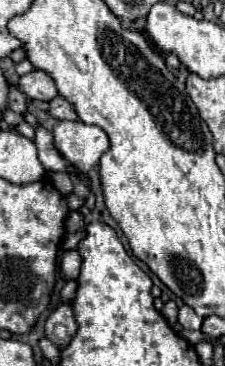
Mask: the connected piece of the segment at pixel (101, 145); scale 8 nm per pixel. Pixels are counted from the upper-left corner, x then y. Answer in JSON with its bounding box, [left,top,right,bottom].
[53,120,109,174]

